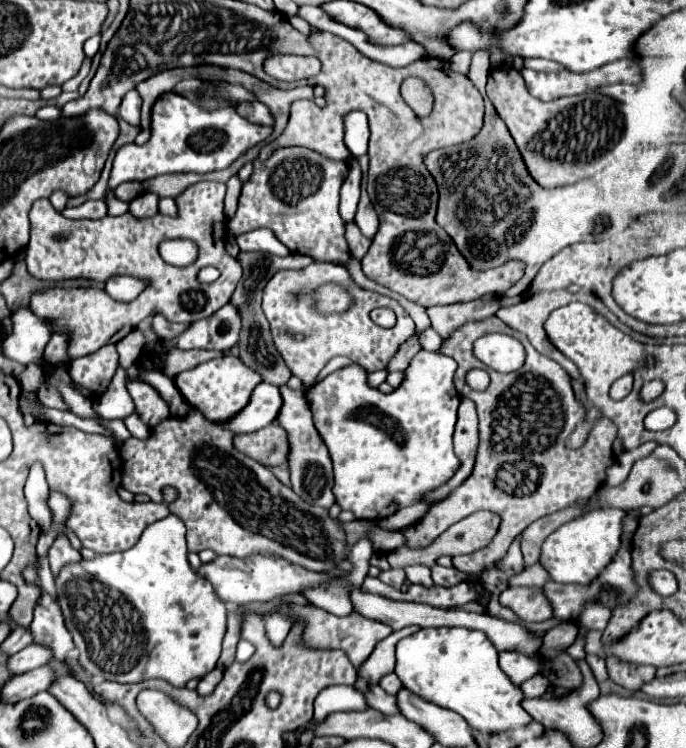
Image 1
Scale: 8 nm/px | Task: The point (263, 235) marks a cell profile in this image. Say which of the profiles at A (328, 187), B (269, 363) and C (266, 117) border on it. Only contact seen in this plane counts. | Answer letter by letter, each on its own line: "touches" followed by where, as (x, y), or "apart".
A: touches (272, 232)
B: touches (266, 252)
C: apart

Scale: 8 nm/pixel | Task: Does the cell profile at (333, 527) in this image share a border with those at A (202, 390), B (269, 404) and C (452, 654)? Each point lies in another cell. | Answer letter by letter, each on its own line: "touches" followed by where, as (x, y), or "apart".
A: touches (203, 414)
B: touches (226, 427)
C: apart

